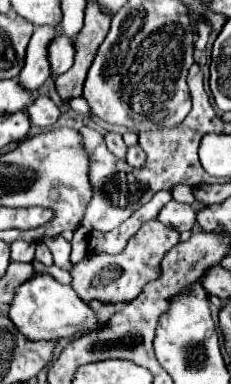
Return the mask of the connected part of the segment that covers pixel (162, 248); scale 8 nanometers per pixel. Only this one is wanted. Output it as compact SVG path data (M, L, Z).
M159 220L145 222L139 232L129 240L127 248L117 254L99 254L99 256L85 256L79 264L71 268L71 286L73 290L87 302L91 304L93 300L101 304L125 304L131 302L133 298L139 296L143 286L149 280L155 280L159 276L159 262L163 256L179 242L179 232L175 228L169 228L161 224Z

